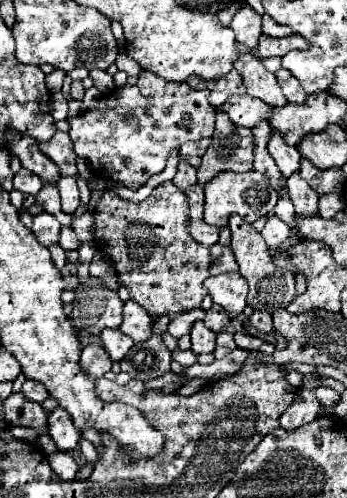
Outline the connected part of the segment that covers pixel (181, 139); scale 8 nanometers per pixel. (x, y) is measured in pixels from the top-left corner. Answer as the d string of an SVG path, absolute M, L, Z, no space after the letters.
M142 71L134 87L117 88L113 98L101 98L92 110L68 119L74 153L90 163L96 177L140 189L150 175L164 171L174 147L212 137L214 107L208 103L208 95L208 89L194 91L186 83L164 81L150 71Z

